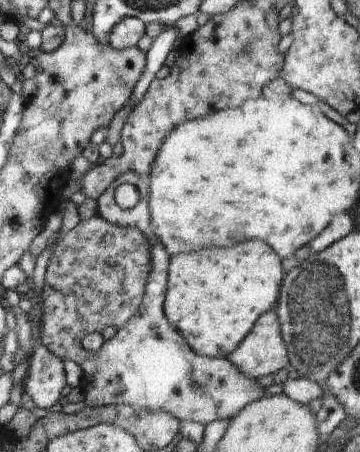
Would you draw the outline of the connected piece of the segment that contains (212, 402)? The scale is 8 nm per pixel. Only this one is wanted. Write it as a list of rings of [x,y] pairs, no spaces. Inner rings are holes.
[[[136,171],[121,173],[97,198],[98,216],[118,227],[137,228],[147,237],[150,243],[150,272],[136,317],[117,329],[111,339],[105,340],[96,352],[91,353],[91,365],[85,365],[84,373],[87,375],[91,373],[93,387],[97,389],[97,393],[91,393],[91,397],[97,397],[99,405],[123,403],[152,412],[168,411],[179,421],[198,421],[203,425],[217,420],[230,420],[235,418],[249,402],[255,402],[265,396],[265,382],[260,382],[253,376],[246,376],[228,357],[212,358],[197,354],[188,346],[187,340],[169,325],[166,313],[163,313],[163,301],[165,301],[165,291],[168,290],[168,267],[171,255],[152,227],[149,201],[150,177],[139,175]],[[123,183],[135,185],[140,193],[137,205],[130,209],[122,209],[115,202],[115,189]]]

